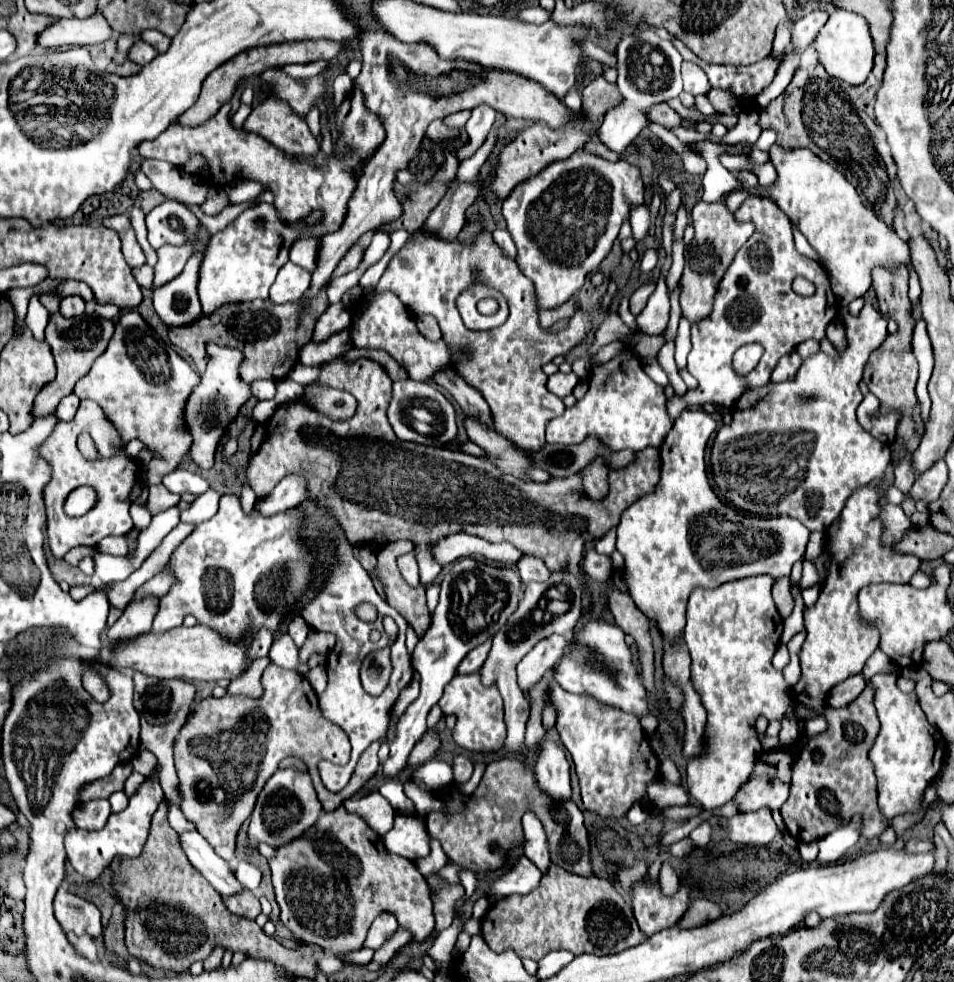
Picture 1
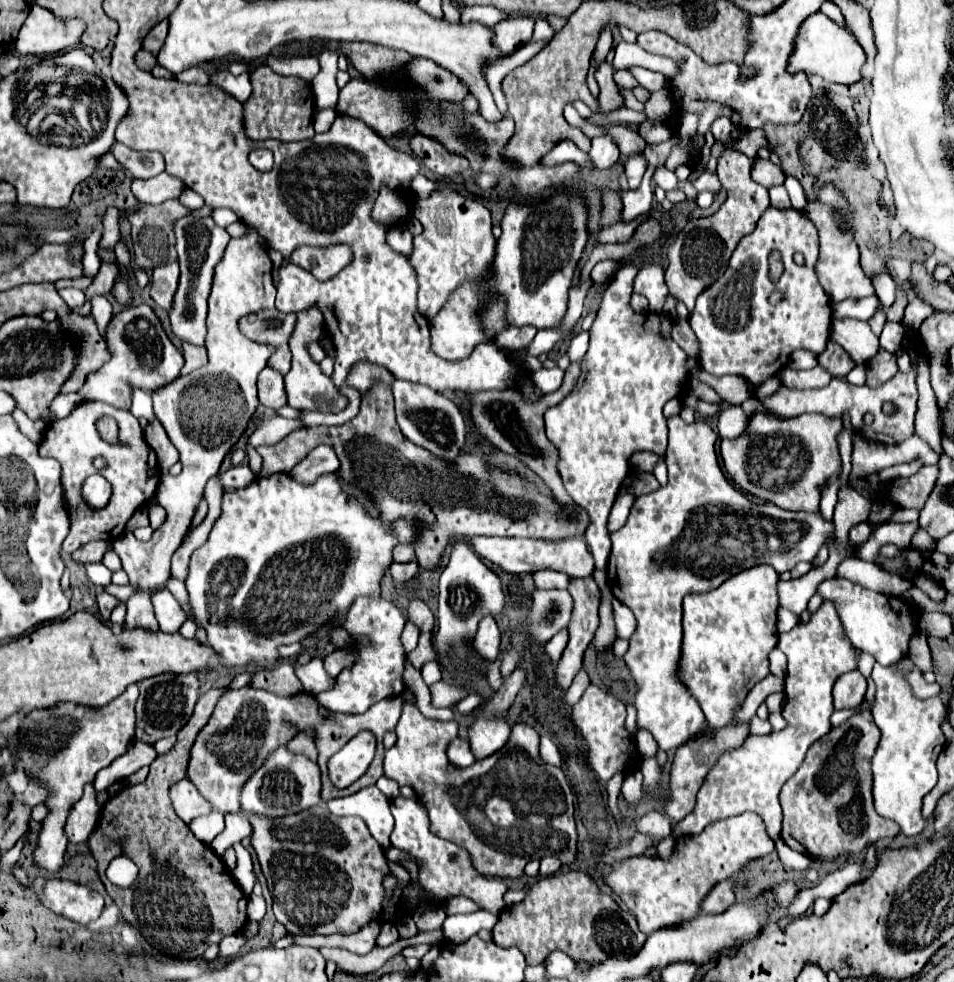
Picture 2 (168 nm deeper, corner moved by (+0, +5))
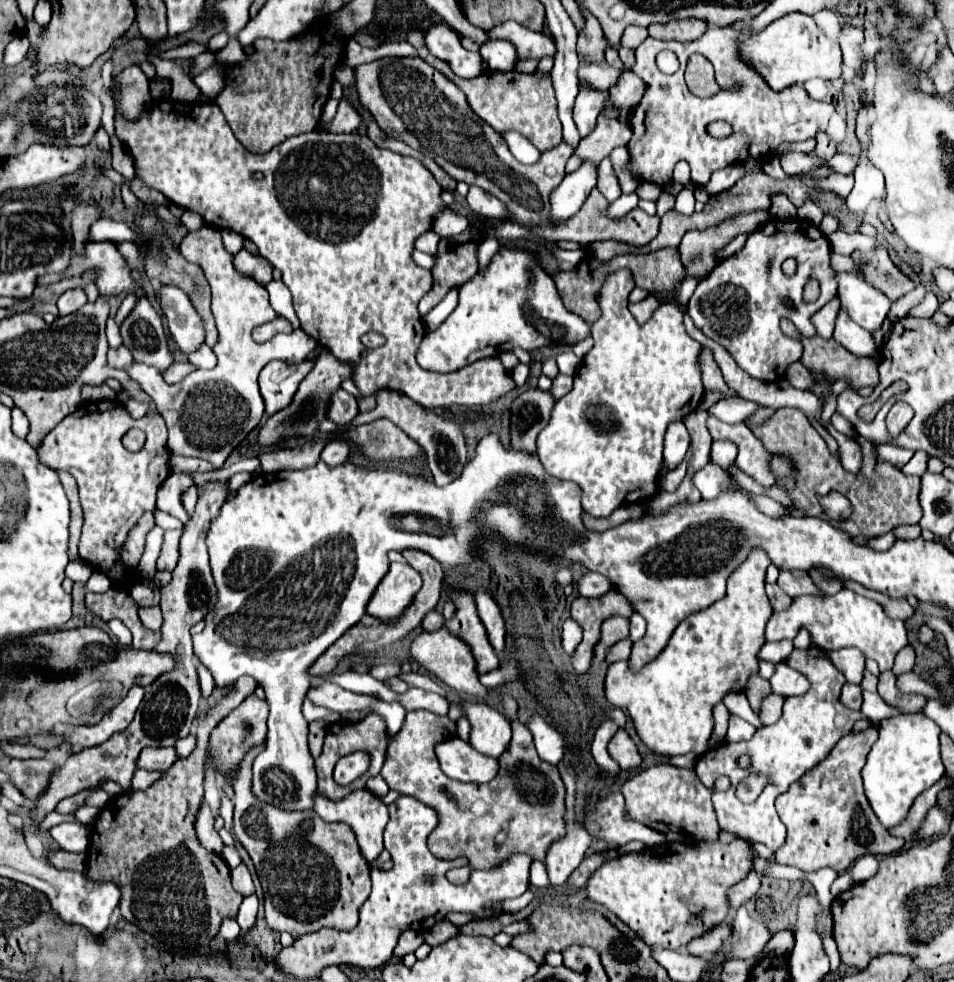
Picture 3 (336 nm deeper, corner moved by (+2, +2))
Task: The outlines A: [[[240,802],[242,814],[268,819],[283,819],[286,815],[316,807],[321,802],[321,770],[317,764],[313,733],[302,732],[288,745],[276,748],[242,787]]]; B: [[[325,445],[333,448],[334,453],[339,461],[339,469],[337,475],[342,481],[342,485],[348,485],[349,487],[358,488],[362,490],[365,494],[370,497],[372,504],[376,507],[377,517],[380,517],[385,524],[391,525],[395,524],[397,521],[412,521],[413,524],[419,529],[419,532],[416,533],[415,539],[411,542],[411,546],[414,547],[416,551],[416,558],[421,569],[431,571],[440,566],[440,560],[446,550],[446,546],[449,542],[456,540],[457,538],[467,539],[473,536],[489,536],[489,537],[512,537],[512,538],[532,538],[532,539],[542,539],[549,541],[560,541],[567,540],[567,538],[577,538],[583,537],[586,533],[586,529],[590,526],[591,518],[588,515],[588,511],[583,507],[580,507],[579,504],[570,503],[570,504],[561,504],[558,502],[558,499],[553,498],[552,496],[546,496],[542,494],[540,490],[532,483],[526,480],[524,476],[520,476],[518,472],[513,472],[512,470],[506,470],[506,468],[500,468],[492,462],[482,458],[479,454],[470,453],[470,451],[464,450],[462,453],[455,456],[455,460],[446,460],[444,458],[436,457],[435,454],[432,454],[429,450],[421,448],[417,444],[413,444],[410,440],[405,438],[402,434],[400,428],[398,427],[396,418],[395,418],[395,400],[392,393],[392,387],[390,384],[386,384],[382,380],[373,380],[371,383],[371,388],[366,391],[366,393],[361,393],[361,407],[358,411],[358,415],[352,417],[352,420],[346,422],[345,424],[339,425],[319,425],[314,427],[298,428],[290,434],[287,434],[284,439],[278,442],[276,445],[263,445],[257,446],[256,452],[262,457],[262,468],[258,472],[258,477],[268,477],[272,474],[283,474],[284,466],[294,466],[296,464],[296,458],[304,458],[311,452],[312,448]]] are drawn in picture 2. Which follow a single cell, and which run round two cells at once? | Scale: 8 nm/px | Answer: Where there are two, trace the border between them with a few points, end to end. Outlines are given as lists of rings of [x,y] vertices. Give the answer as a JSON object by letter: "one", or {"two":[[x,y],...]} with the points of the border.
{"A":{"two":[[287,745],[286,747],[289,751],[303,753],[316,763]]},"B":"one"}

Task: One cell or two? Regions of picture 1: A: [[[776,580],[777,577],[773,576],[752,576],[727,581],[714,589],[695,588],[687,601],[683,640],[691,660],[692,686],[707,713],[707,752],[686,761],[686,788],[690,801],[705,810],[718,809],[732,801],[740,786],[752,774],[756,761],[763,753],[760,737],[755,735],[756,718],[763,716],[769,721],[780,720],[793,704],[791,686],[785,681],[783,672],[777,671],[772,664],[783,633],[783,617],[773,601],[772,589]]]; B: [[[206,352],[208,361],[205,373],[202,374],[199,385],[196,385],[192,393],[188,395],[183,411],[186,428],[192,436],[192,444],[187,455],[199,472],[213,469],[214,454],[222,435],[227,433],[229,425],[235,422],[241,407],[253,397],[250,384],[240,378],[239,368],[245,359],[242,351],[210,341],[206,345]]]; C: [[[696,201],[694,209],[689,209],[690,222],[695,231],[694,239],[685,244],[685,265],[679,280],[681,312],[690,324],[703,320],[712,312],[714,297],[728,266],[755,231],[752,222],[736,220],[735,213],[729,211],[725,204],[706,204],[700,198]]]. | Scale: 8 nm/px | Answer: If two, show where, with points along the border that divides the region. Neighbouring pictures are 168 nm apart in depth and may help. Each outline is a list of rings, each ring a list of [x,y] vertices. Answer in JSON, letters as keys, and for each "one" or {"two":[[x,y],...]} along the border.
{"A":"one","B":"one","C":"one"}

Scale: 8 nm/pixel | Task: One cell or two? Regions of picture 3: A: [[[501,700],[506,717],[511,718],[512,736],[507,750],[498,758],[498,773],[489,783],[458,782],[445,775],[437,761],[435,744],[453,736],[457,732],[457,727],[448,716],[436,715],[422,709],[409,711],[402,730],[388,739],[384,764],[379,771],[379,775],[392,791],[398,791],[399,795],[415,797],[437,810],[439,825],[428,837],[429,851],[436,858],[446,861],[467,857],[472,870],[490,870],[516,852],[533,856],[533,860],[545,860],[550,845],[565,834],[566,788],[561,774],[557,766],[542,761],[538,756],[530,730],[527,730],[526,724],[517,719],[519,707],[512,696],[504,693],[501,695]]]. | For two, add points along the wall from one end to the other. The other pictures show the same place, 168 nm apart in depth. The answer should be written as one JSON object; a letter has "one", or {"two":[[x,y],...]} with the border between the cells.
{"A":"one"}

